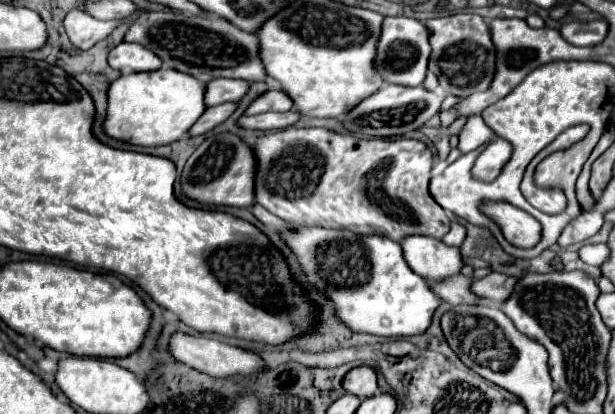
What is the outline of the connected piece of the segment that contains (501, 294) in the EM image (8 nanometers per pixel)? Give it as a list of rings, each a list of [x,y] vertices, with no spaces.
[[[492,271],[484,279],[474,279],[472,291],[492,305],[502,305],[512,295],[512,289],[516,289],[516,285],[518,277],[506,277],[504,273]]]

